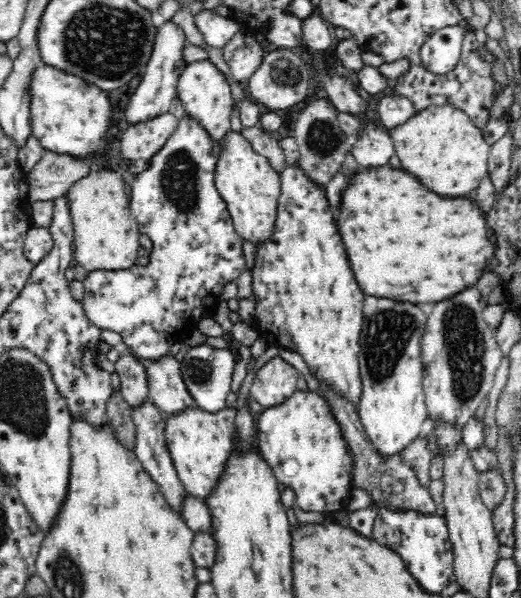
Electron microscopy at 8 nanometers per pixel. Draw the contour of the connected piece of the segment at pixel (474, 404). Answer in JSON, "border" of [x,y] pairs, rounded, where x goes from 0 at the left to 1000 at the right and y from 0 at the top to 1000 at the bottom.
{"border":[[[933,457],[910,483],[887,487],[848,507],[833,507],[818,530],[818,543],[804,564],[804,599],[821,697],[829,704],[837,699],[864,702],[891,714],[948,644],[967,592],[950,555],[927,532],[927,520],[939,512],[937,497],[956,473],[948,457]]]}

